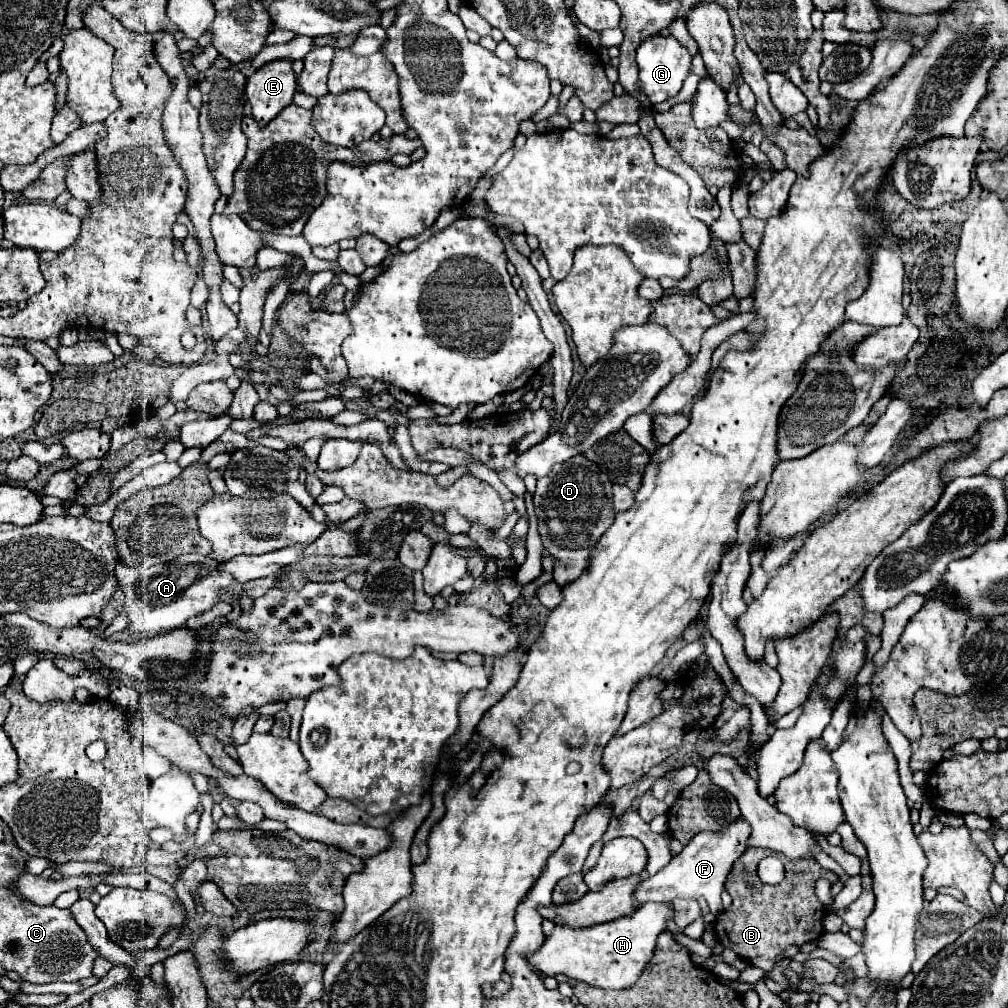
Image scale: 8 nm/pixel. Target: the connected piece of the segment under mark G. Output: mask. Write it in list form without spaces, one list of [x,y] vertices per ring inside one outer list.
[[[654,34],[638,46],[636,62],[640,68],[638,82],[642,86],[642,92],[648,96],[648,100],[652,104],[658,104],[658,102],[666,102],[668,98],[672,98],[680,92],[682,82],[690,74],[690,68],[692,68],[692,54],[674,36]]]

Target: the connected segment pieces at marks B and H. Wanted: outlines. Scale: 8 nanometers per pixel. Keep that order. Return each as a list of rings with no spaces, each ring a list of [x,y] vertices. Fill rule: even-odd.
[[[748,848],[736,862],[732,872],[726,878],[726,892],[732,896],[732,906],[728,912],[720,912],[714,920],[714,934],[724,948],[732,948],[740,958],[748,960],[752,966],[762,970],[772,970],[776,958],[792,944],[814,942],[822,934],[822,918],[824,904],[818,900],[814,892],[816,880],[838,880],[838,876],[830,870],[812,870],[808,862],[790,862],[786,856],[776,854],[766,848]],[[766,856],[778,856],[786,866],[786,876],[780,884],[768,886],[760,882],[756,874],[758,860]]]
[[[646,902],[642,904],[636,914],[598,924],[582,930],[574,930],[568,926],[556,926],[552,936],[546,938],[542,948],[528,956],[528,960],[536,966],[538,972],[546,976],[564,974],[574,980],[582,980],[596,988],[614,988],[624,990],[634,986],[642,976],[646,964],[654,956],[656,938],[666,932],[666,922],[674,916],[672,904],[662,902]]]

